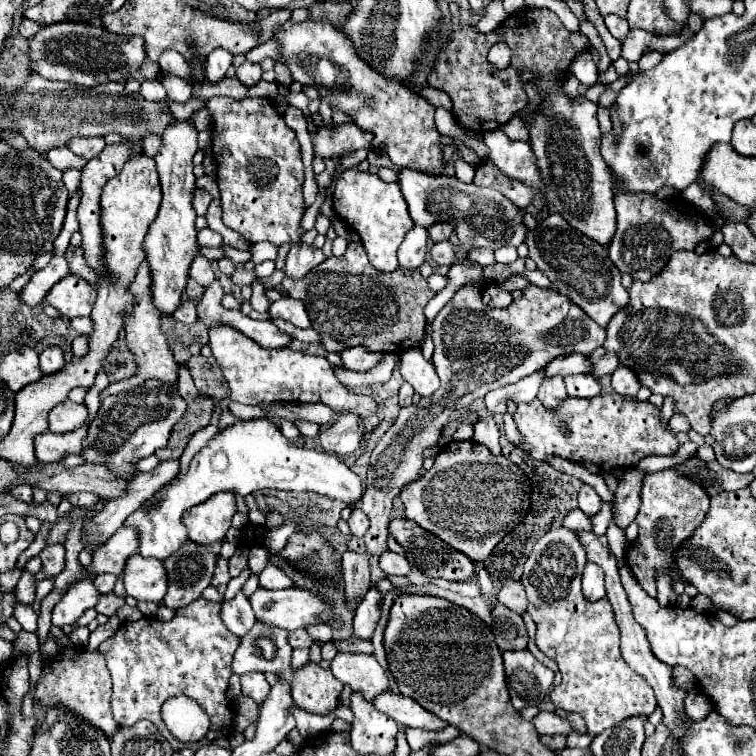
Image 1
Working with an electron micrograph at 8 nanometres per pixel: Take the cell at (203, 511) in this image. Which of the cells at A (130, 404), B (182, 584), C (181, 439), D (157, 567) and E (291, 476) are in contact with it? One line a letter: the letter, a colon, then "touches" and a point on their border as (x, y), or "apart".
A: apart
B: touches (196, 542)
C: apart
D: apart
E: touches (198, 504)

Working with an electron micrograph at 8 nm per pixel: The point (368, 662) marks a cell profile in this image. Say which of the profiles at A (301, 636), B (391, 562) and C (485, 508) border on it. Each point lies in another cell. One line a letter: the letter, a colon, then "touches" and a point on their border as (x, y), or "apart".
A: apart
B: apart
C: apart

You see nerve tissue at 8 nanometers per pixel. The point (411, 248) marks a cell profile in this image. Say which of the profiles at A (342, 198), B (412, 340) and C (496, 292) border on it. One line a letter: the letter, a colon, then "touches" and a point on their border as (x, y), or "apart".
A: touches (399, 247)
B: touches (407, 270)
C: apart

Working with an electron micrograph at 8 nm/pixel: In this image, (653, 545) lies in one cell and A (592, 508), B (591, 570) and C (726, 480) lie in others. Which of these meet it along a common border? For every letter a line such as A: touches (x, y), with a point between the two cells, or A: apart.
A: apart
B: apart
C: touches (693, 481)

